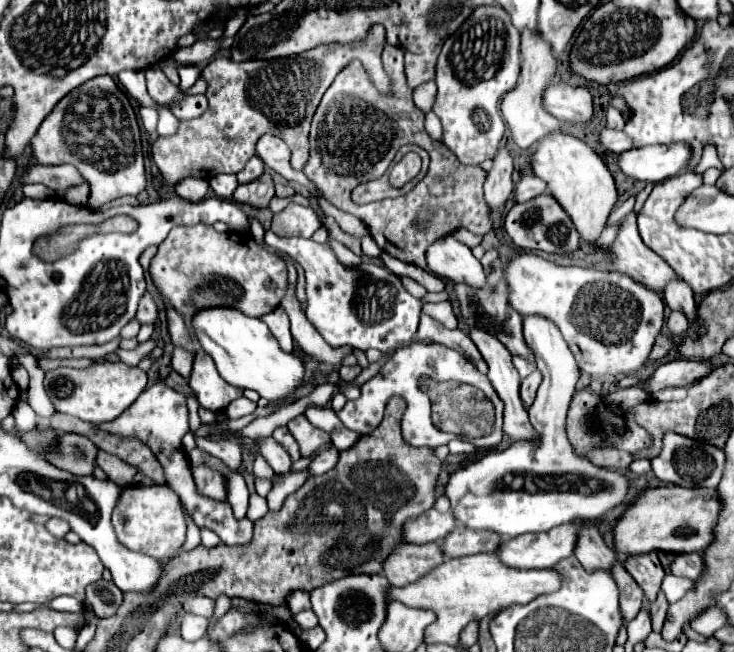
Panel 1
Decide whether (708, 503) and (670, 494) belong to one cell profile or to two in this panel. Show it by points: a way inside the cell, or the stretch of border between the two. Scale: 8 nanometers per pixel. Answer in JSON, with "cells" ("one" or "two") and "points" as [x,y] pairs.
{"cells":"one","points":[[697,505]]}

